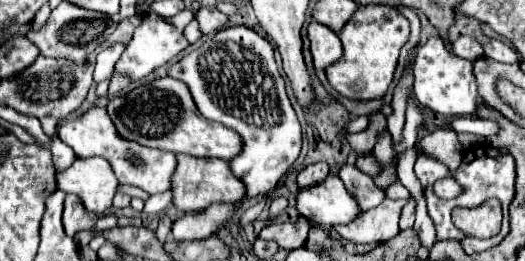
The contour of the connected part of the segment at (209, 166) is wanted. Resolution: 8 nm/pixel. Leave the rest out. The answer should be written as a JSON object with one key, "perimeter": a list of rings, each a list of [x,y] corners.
{"perimeter":[[[177,155],[177,169],[171,181],[173,205],[179,211],[201,211],[213,203],[239,201],[245,195],[245,185],[233,177],[229,163],[221,159],[199,159],[191,155]]]}

